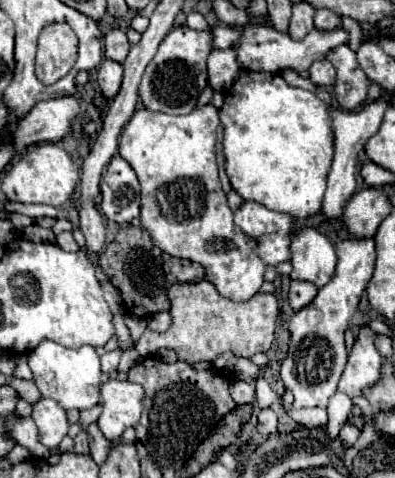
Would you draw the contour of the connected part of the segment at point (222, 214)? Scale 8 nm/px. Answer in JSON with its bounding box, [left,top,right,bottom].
[119,104,265,302]

